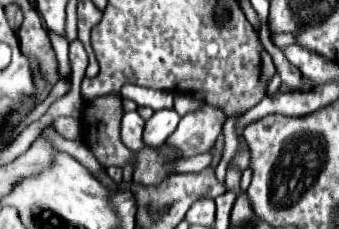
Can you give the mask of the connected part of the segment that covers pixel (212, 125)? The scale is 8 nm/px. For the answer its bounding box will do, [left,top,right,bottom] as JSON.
[168,103,226,157]

